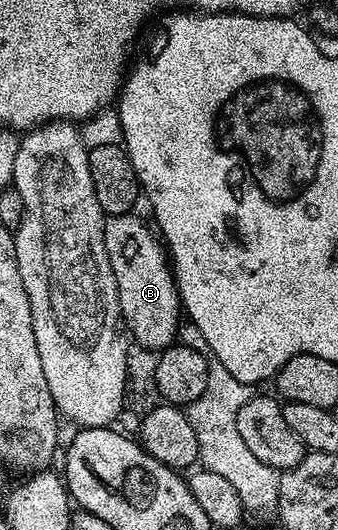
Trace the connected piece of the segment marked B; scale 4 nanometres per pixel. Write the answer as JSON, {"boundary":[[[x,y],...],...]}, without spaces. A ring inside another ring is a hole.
{"boundary":[[[118,213],[109,216],[104,223],[104,246],[108,252],[110,267],[114,271],[114,279],[118,287],[120,315],[131,340],[135,344],[137,341],[144,349],[163,351],[177,340],[176,332],[180,329],[180,317],[182,321],[182,306],[180,291],[176,278],[172,275],[170,258],[165,246],[162,244],[161,238],[151,228],[149,229],[136,218],[136,215]]]}

